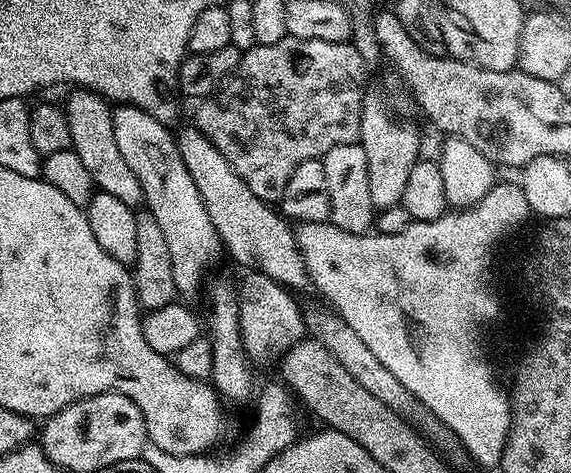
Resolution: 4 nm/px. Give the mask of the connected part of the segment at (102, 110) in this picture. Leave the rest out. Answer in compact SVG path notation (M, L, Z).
M74 88L64 101L64 109L68 116L68 128L72 131L72 148L76 156L88 168L88 176L92 176L95 187L108 196L116 196L116 200L124 200L131 208L143 205L144 199L140 180L132 173L132 168L124 164L124 156L120 156L120 148L116 145L116 132L112 132L112 116L114 110L111 103L94 90Z

